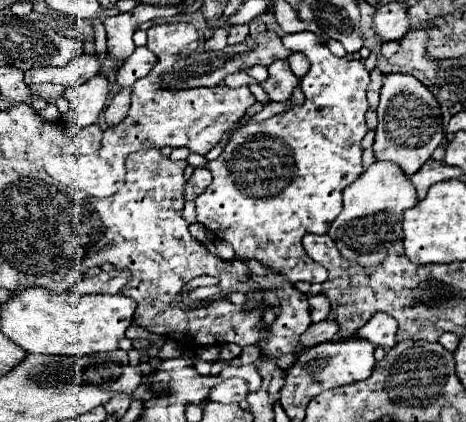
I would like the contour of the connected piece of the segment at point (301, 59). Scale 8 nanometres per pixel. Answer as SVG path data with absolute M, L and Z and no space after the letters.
M301 52L291 54L291 56L289 56L289 64L291 64L293 72L295 72L299 78L303 78L303 76L309 72L309 60L307 60L307 56L301 54Z

